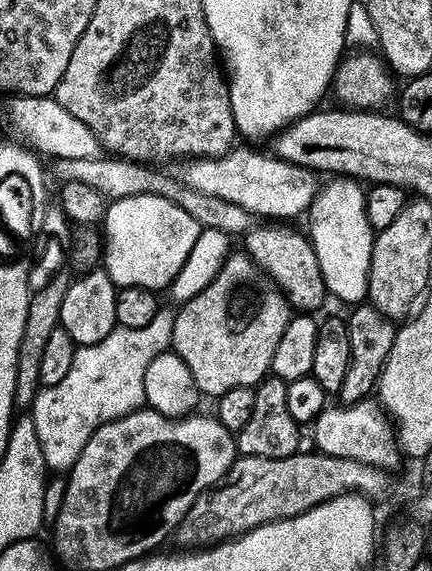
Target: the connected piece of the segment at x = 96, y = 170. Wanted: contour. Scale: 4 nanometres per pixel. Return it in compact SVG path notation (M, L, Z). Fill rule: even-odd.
M99 156L94 159L53 159L48 172L61 184L66 181L83 182L102 194L107 201L121 200L126 197L141 196L142 193L150 193L151 196L164 197L181 206L195 221L203 228L220 230L229 236L242 236L248 232L254 224L252 213L243 210L240 206L226 202L225 199L214 198L213 195L202 194L186 187L177 177L170 178L166 174L154 172L148 166L128 161L124 158L113 158L110 156Z

